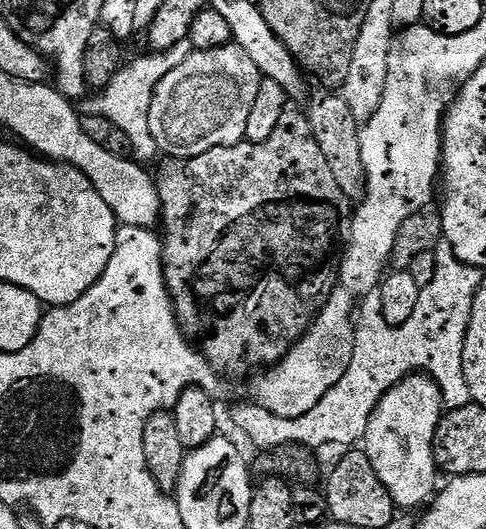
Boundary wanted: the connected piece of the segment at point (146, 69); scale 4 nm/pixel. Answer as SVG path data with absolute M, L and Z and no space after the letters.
M186 40L163 52L151 51L148 52L148 57L139 57L136 61L128 60L123 68L117 71L113 82L113 90L115 89L113 119L117 127L121 127L125 135L129 135L134 156L140 162L148 163L147 161L153 160L159 153L157 143L153 139L153 131L149 131L149 107L153 103L155 86L161 83L161 79L165 79L165 75L169 75L169 71L185 63L185 59L191 56L192 52L191 42Z

